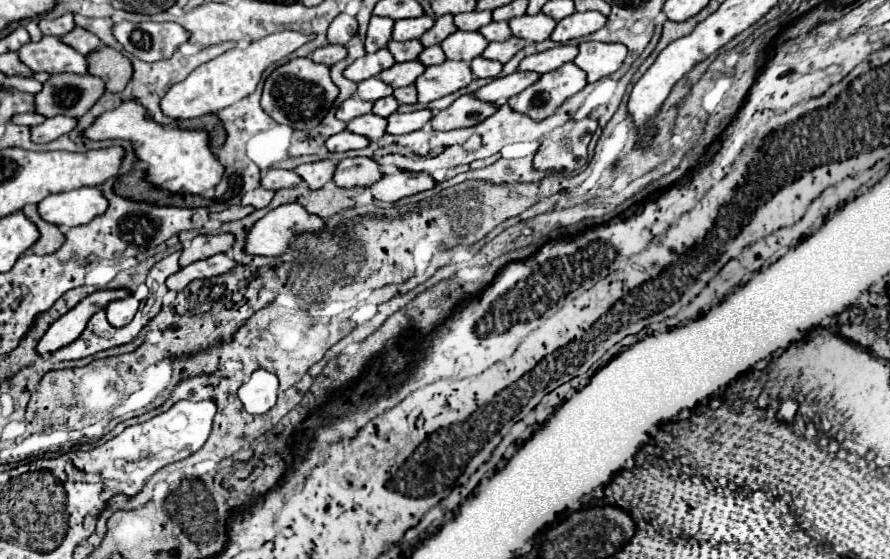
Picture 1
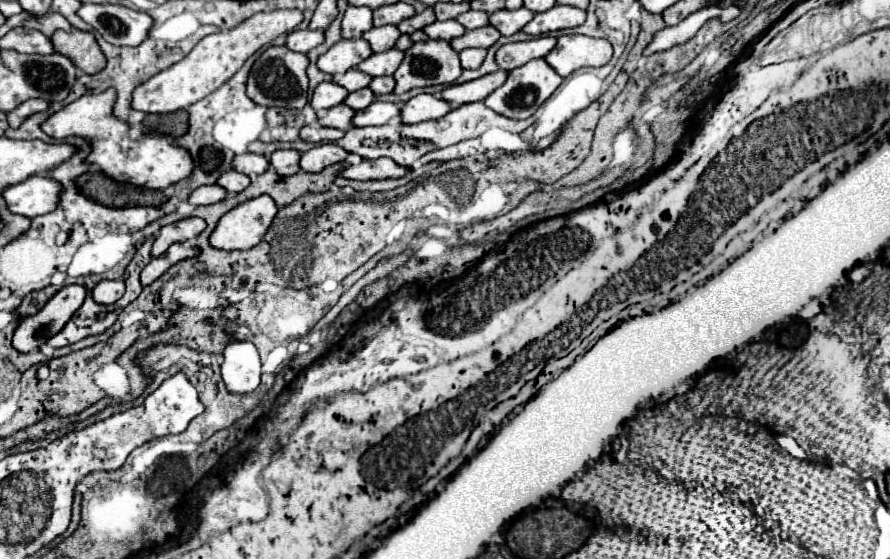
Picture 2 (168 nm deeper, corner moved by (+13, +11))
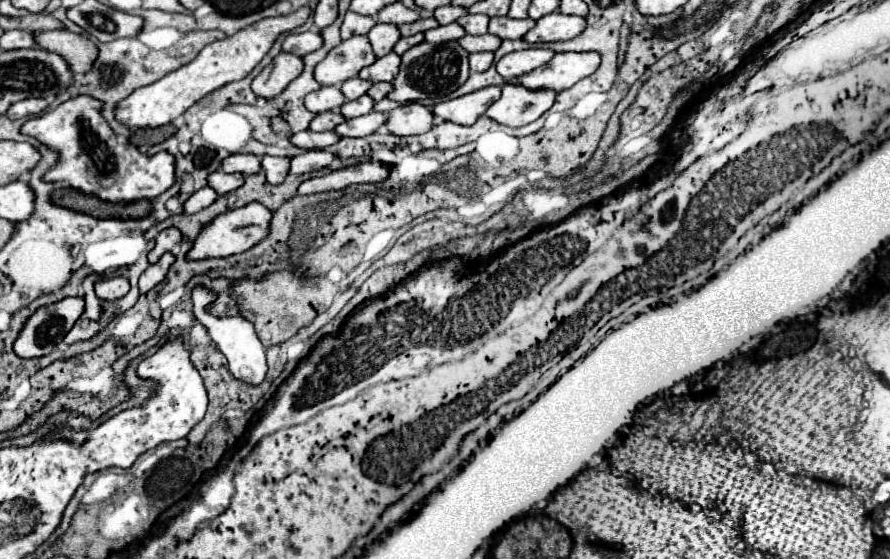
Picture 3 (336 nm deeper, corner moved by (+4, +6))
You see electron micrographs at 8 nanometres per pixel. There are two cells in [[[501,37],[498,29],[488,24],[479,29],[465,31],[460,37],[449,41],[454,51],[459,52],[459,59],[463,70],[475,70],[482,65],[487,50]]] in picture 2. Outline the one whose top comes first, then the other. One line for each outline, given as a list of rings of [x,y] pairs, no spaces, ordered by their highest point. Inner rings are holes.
[[[488,24],[479,29],[467,30],[462,36],[452,39],[449,43],[452,49],[457,52],[469,48],[488,50],[489,47],[496,44],[500,37],[501,33],[499,33],[498,29]]]
[[[469,48],[459,51],[459,59],[463,70],[475,70],[482,65],[485,57],[487,57],[487,50],[481,48]]]

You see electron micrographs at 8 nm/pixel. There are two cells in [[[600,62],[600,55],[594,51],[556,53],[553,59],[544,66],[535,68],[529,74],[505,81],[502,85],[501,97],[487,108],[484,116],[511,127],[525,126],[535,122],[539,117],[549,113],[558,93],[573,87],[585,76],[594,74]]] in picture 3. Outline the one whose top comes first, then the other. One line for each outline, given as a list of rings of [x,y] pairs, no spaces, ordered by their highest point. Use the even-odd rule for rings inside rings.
[[[594,51],[556,53],[544,66],[508,81],[527,89],[551,89],[560,93],[573,87],[585,76],[594,74],[600,62],[600,55]]]
[[[505,81],[501,97],[487,108],[484,116],[511,127],[525,126],[549,113],[557,94],[555,90],[532,90]]]

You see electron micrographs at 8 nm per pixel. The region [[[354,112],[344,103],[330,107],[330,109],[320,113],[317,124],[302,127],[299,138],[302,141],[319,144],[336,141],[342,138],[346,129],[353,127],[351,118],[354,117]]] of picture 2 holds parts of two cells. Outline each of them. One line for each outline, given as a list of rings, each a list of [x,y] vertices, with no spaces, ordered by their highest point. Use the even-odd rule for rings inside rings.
[[[340,103],[340,105],[322,111],[317,121],[317,125],[321,127],[340,129],[345,132],[349,127],[353,127],[351,124],[351,118],[354,117],[354,112],[355,111],[350,109],[348,105]]]
[[[317,124],[305,125],[299,132],[302,141],[323,144],[325,142],[336,141],[344,135],[340,129],[321,127]]]

